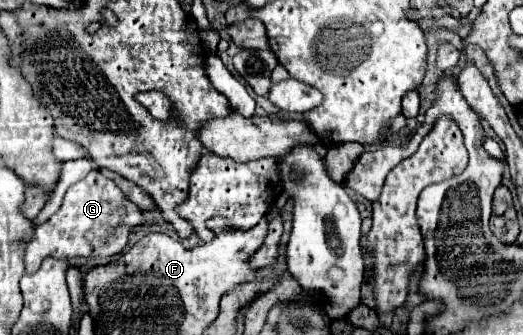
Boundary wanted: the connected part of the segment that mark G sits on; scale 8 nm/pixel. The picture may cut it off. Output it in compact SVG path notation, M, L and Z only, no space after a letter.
M91 170L65 192L61 208L47 222L37 226L25 250L25 272L37 272L41 260L47 256L57 260L71 260L77 256L115 256L125 248L131 228L143 222L147 222L145 212L131 204L113 180L105 178L99 170Z

